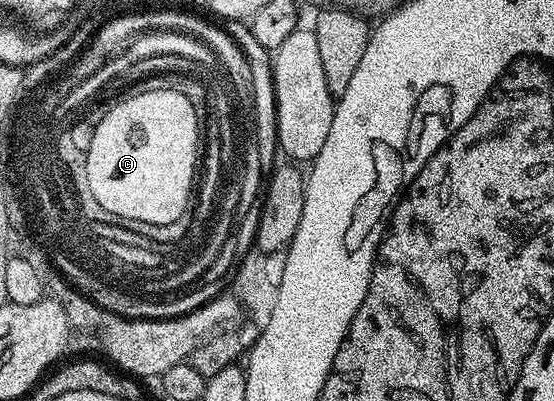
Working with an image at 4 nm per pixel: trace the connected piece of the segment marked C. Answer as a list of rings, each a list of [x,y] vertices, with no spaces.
[[[155,91],[144,92],[142,95],[130,93],[130,98],[125,98],[122,102],[117,102],[105,115],[100,115],[96,119],[101,126],[101,130],[97,130],[97,138],[93,138],[93,150],[89,152],[89,181],[93,182],[91,188],[91,196],[95,196],[95,200],[99,200],[99,204],[107,210],[117,210],[117,214],[129,214],[129,218],[149,218],[149,224],[171,224],[175,220],[179,220],[190,209],[191,200],[189,196],[194,193],[194,189],[189,185],[189,172],[198,172],[199,170],[199,150],[197,154],[197,125],[199,119],[195,114],[195,108],[191,106],[191,102],[179,92],[175,91]]]

